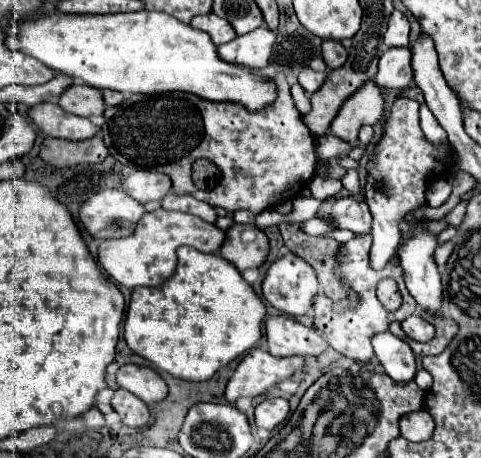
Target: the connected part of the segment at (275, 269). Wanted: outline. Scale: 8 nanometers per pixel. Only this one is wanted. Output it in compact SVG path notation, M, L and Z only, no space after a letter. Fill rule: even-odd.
M287 252L285 256L277 258L267 268L267 274L265 274L265 280L263 280L263 286L261 288L263 288L265 300L273 308L277 308L279 312L289 314L289 316L305 316L305 314L309 314L311 308L313 308L313 298L319 292L315 270L309 264L305 264L305 260L299 258L293 252Z

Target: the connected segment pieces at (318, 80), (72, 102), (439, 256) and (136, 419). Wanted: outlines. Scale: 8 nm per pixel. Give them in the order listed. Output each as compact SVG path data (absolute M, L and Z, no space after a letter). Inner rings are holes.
M305 66L301 70L301 74L299 74L299 84L303 86L303 90L307 94L313 94L315 90L321 88L321 84L325 82L325 78L327 78L327 72L315 72L309 66Z
M73 84L61 94L59 106L77 116L101 116L105 110L105 102L101 90L87 84Z
M445 242L443 246L439 246L437 250L435 250L435 254L433 254L433 260L437 262L437 266L443 266L445 262L447 262L447 258L451 256L451 252L453 252L453 242Z
M123 388L115 390L115 394L111 398L111 406L121 416L125 426L141 428L141 426L145 426L149 422L147 404L141 398L137 398L135 394L131 394L131 392L123 390Z

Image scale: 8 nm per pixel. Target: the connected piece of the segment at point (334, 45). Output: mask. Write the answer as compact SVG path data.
M325 40L323 46L321 46L321 50L323 50L323 60L325 60L325 64L327 64L331 70L341 68L341 66L345 64L345 60L347 60L347 50L343 48L341 42Z

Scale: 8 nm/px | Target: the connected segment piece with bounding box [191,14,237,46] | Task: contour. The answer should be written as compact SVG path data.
M205 14L205 16L195 16L191 20L191 26L197 30L203 30L211 36L213 44L225 44L231 42L233 38L237 38L237 32L233 30L233 26L229 26L229 22L225 22L223 18L215 16L215 14Z

